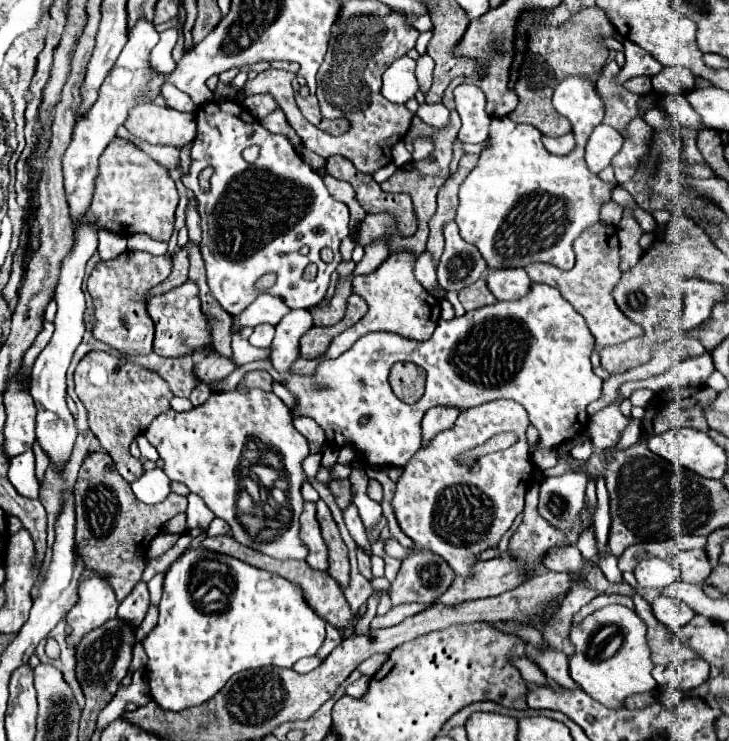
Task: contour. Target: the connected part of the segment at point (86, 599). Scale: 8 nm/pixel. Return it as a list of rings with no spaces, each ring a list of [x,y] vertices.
[[[90,576],[78,586],[78,602],[68,612],[66,620],[72,628],[72,634],[66,638],[68,644],[76,646],[84,634],[98,628],[106,620],[116,616],[118,600],[108,586],[108,582],[100,576]]]

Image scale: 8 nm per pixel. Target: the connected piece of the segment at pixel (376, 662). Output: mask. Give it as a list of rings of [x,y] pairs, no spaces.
[[[374,654],[370,658],[364,660],[359,666],[358,670],[366,676],[372,677],[382,667],[382,664],[386,662],[388,655]]]

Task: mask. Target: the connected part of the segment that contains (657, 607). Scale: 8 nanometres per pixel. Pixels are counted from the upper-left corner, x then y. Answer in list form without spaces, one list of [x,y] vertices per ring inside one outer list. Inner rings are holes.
[[[660,594],[654,602],[652,602],[652,612],[656,616],[656,620],[664,626],[668,626],[670,630],[678,630],[684,624],[688,624],[688,620],[692,620],[694,612],[690,606],[686,606],[684,602],[678,602],[676,598],[670,598],[666,594]]]

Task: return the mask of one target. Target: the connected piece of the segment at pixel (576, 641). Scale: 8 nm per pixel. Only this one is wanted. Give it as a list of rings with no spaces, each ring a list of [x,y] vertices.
[[[633,588],[632,594],[629,595],[633,598],[635,612],[626,608],[626,606],[622,606],[622,604],[610,604],[610,606],[596,610],[588,618],[584,618],[580,624],[570,628],[570,640],[576,648],[574,656],[570,658],[570,676],[580,684],[580,688],[588,696],[606,704],[608,708],[620,708],[624,698],[630,696],[630,694],[651,692],[654,691],[656,686],[664,686],[660,702],[664,704],[667,710],[674,710],[676,704],[680,702],[680,694],[685,691],[674,690],[670,684],[660,684],[658,680],[662,680],[662,678],[656,672],[656,668],[658,666],[680,668],[682,664],[664,666],[664,664],[652,662],[652,650],[648,650],[648,644],[646,644],[646,638],[644,638],[646,628],[644,628],[644,622],[638,618],[638,616],[646,618],[647,601]]]

